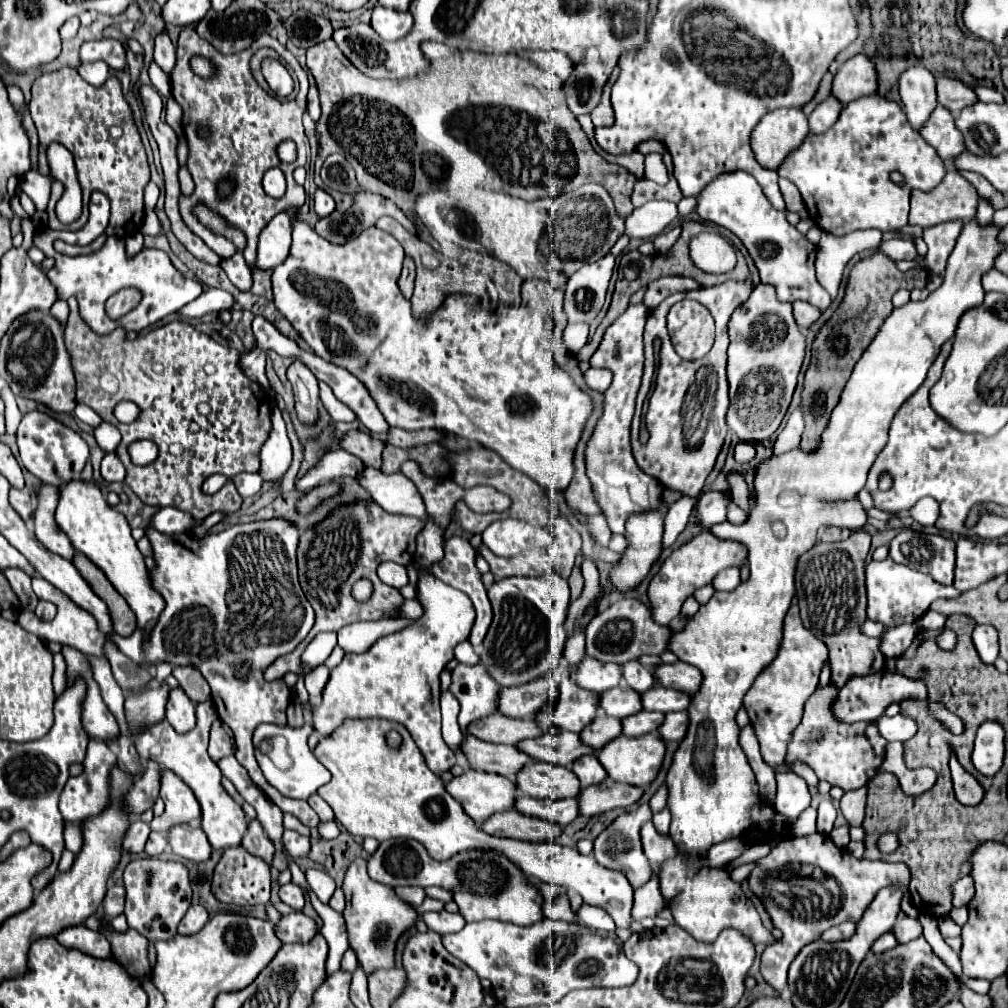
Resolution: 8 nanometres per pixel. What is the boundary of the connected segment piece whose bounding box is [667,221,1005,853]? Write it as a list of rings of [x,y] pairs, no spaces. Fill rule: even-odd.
[[[975,221],[963,227],[957,245],[947,261],[945,279],[939,289],[935,289],[921,303],[905,303],[885,319],[879,333],[865,349],[863,357],[857,361],[839,403],[831,411],[829,423],[819,437],[819,445],[813,451],[793,449],[783,455],[771,455],[763,459],[755,467],[755,507],[751,515],[741,525],[731,525],[723,521],[711,527],[711,533],[719,539],[735,539],[749,549],[749,567],[751,577],[743,581],[731,593],[715,593],[705,605],[699,607],[695,617],[687,617],[685,629],[673,633],[669,641],[669,651],[673,651],[681,661],[695,665],[701,675],[701,687],[697,693],[691,693],[689,713],[689,729],[683,737],[681,745],[673,753],[673,763],[667,771],[667,787],[671,807],[671,837],[679,849],[679,853],[705,853],[713,843],[739,837],[749,827],[749,807],[759,801],[759,787],[755,775],[747,763],[745,751],[739,745],[739,725],[735,721],[737,711],[743,705],[745,693],[751,689],[757,675],[777,657],[779,645],[783,639],[783,619],[791,605],[795,593],[795,567],[803,553],[807,553],[815,541],[821,527],[847,527],[851,531],[865,527],[867,513],[857,499],[857,493],[865,487],[867,473],[877,459],[879,451],[887,443],[887,431],[893,415],[899,407],[919,389],[927,377],[929,367],[933,365],[939,349],[945,341],[949,341],[957,329],[957,321],[963,311],[977,307],[983,303],[983,287],[981,275],[993,267],[995,257],[1005,249],[997,241],[999,229],[993,225],[979,227]]]

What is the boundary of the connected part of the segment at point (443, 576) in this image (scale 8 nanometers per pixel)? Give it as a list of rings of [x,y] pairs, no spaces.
[[[451,537],[451,539],[445,541],[445,557],[441,561],[437,561],[435,565],[431,565],[429,571],[431,571],[433,577],[441,579],[443,583],[447,583],[447,585],[451,585],[451,587],[467,593],[469,599],[473,601],[475,611],[477,611],[477,619],[475,619],[469,643],[473,647],[479,647],[483,643],[487,631],[489,631],[489,625],[491,625],[491,603],[487,599],[487,591],[485,591],[485,587],[481,583],[481,573],[475,567],[475,549],[469,545],[467,539],[463,539],[463,537]]]

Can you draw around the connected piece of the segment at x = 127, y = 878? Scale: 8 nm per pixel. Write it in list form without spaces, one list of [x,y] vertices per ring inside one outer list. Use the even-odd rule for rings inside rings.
[[[137,857],[133,859],[123,873],[127,901],[125,901],[125,917],[131,929],[139,931],[149,941],[171,939],[177,935],[177,925],[183,919],[191,905],[191,879],[185,863],[179,861],[163,861],[157,857]]]

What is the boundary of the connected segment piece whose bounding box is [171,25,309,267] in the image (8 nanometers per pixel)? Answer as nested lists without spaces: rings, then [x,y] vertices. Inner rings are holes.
[[[193,25],[183,27],[181,31],[181,73],[175,73],[175,89],[171,89],[175,101],[183,109],[183,131],[189,143],[189,159],[187,167],[195,181],[195,191],[191,197],[181,195],[181,217],[189,225],[189,229],[199,235],[219,257],[231,257],[235,253],[235,245],[227,241],[225,237],[217,237],[207,227],[203,227],[193,215],[191,207],[195,203],[205,203],[219,215],[223,215],[229,223],[239,227],[247,235],[247,247],[245,247],[245,261],[255,267],[257,261],[257,243],[259,233],[267,223],[281,213],[287,205],[303,205],[305,191],[301,185],[293,181],[293,171],[301,165],[305,165],[308,158],[308,140],[303,135],[303,123],[301,117],[305,113],[305,101],[307,101],[307,89],[309,79],[307,71],[297,63],[297,59],[271,35],[261,35],[249,49],[239,51],[235,55],[221,55],[209,41],[201,39]],[[259,47],[273,47],[285,61],[295,69],[295,75],[299,79],[299,95],[295,100],[280,101],[265,93],[255,77],[251,75],[249,61]],[[193,57],[205,57],[213,63],[213,75],[203,79],[193,73],[191,59]],[[207,125],[211,129],[209,139],[201,139],[197,135],[197,127]],[[283,139],[293,139],[297,143],[297,161],[295,163],[281,163],[277,157],[277,145]],[[279,167],[287,177],[287,193],[281,199],[271,199],[261,185],[261,179],[267,169]],[[231,179],[233,181],[233,193],[227,197],[221,197],[217,193],[217,187],[221,181]]]

